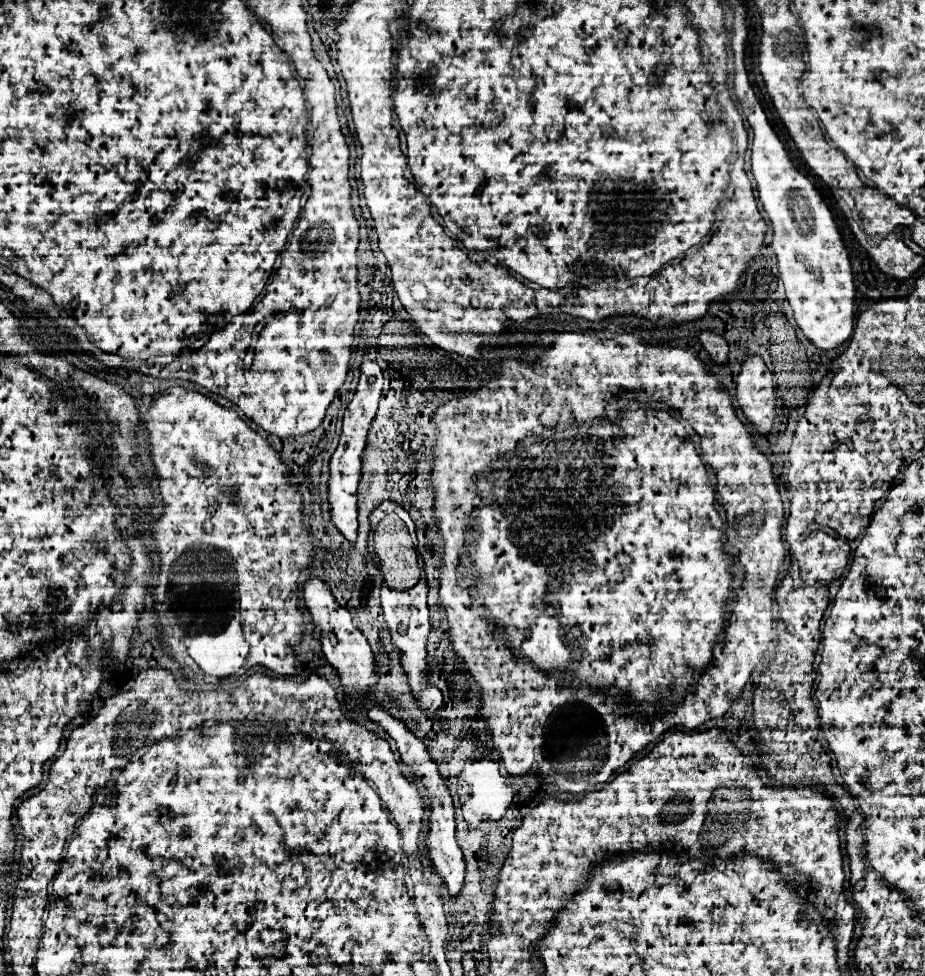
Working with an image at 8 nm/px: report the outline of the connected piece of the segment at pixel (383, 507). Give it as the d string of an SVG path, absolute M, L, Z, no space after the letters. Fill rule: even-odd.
M384 501L380 503L380 507L372 513L372 527L376 527L376 523L380 523L380 519L384 519L384 515L402 515L402 513L408 513L404 507L392 503L392 501Z

